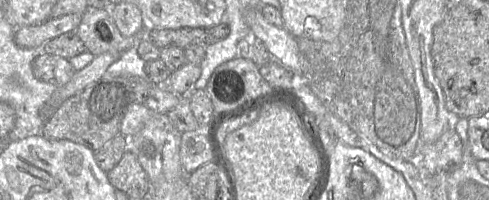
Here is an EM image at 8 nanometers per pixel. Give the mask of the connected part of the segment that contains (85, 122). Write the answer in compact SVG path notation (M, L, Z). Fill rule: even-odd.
M103 76L76 95L65 100L44 123L41 135L52 140L70 140L93 151L101 149L120 134L127 108L135 102L134 88L125 77Z

